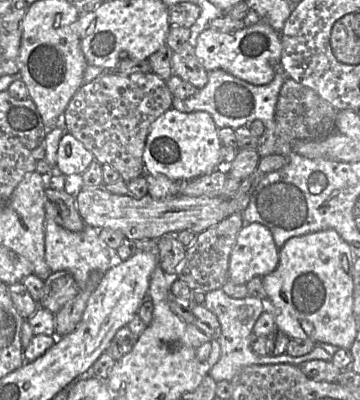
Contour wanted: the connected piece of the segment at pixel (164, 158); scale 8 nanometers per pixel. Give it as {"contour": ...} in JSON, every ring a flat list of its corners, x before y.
{"contour":[[173,107,151,125,146,138,144,173,164,175,173,181,186,181,218,170,222,163,219,128,206,111,181,112]]}

